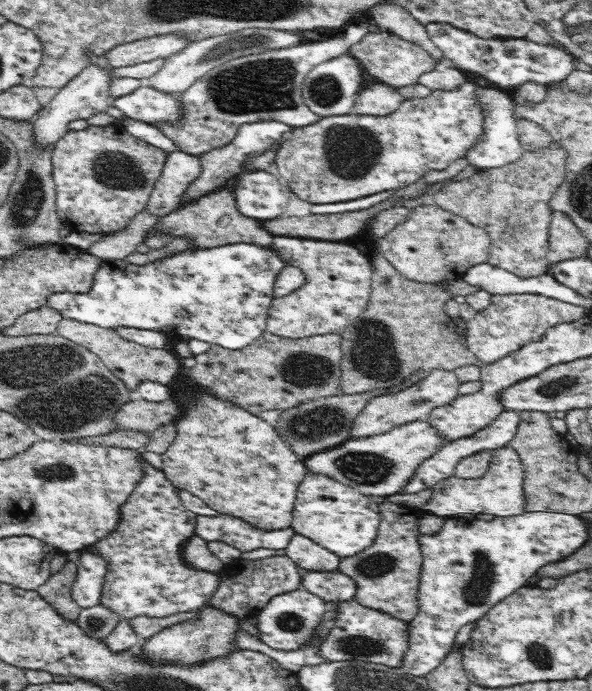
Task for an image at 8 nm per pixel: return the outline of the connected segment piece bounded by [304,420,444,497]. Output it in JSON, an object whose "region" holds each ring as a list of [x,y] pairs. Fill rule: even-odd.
{"region":[[[425,420],[398,425],[371,437],[349,438],[338,447],[320,451],[304,461],[309,472],[323,474],[366,496],[388,497],[398,493],[414,477],[416,468],[444,446],[438,430]]]}

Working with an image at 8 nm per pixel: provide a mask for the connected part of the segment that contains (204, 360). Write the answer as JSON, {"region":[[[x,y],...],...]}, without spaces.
{"region":[[[266,330],[262,336],[243,349],[230,350],[220,345],[211,345],[206,352],[194,355],[196,365],[188,369],[188,374],[198,386],[256,415],[264,410],[283,411],[306,401],[340,395],[342,393],[340,390],[342,355],[340,335],[324,334],[291,339],[272,334]]]}

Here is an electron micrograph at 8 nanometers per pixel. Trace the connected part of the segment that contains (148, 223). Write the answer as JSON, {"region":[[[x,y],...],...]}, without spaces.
{"region":[[[145,210],[139,212],[128,222],[128,225],[116,231],[114,236],[106,236],[104,240],[96,242],[92,248],[88,248],[90,254],[98,256],[104,261],[126,260],[128,256],[136,254],[136,248],[143,242],[143,234],[158,220],[158,216],[152,216]]]}

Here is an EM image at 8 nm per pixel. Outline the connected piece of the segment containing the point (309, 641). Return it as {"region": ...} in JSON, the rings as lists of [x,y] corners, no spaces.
{"region":[[[304,588],[278,594],[256,613],[260,640],[272,650],[284,652],[308,648],[308,646],[316,648],[329,634],[328,630],[322,626],[326,612],[328,612],[327,601]]]}

